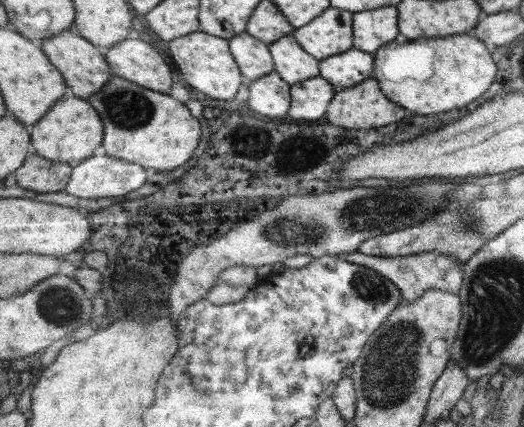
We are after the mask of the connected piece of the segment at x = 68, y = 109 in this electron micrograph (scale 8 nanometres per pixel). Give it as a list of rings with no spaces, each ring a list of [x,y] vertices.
[[[75,94],[58,101],[50,113],[34,125],[32,137],[33,152],[44,158],[68,162],[77,167],[86,159],[103,151],[106,122],[93,103]]]

